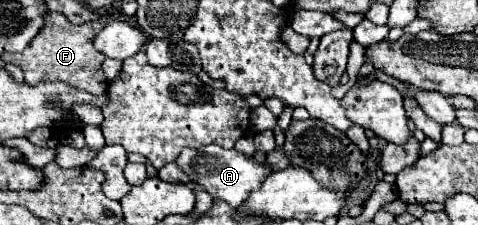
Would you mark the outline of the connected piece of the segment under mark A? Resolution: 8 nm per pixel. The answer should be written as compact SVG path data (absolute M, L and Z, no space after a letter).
M206 145L200 149L190 149L186 147L178 159L176 165L188 175L188 179L192 183L198 183L204 191L208 191L212 195L212 199L220 199L226 201L232 207L240 207L242 201L246 201L246 197L260 187L260 183L264 183L264 179L268 177L268 169L266 165L256 163L254 159L244 157L242 153L238 153L236 149L222 149L220 145Z

